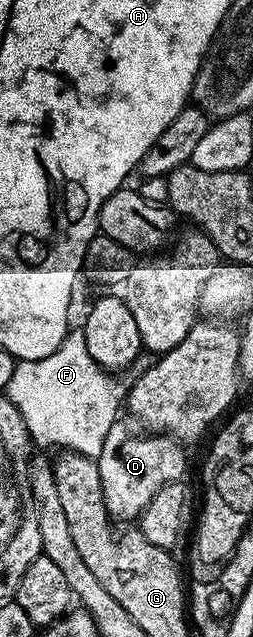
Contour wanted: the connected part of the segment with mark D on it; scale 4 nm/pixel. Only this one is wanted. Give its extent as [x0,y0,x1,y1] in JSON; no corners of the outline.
[95,420,188,520]

